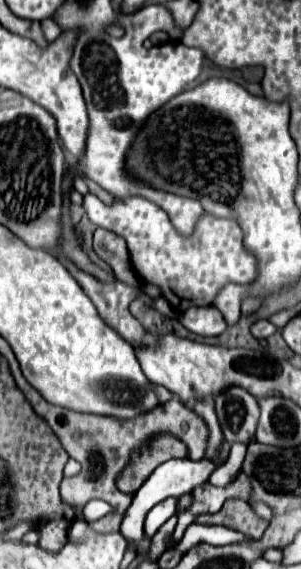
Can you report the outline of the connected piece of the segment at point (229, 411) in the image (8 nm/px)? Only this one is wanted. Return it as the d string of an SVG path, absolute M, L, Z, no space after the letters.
M229 388L213 402L225 440L229 444L251 444L255 440L255 430L259 422L257 400L249 396L249 392L245 392L243 388Z

